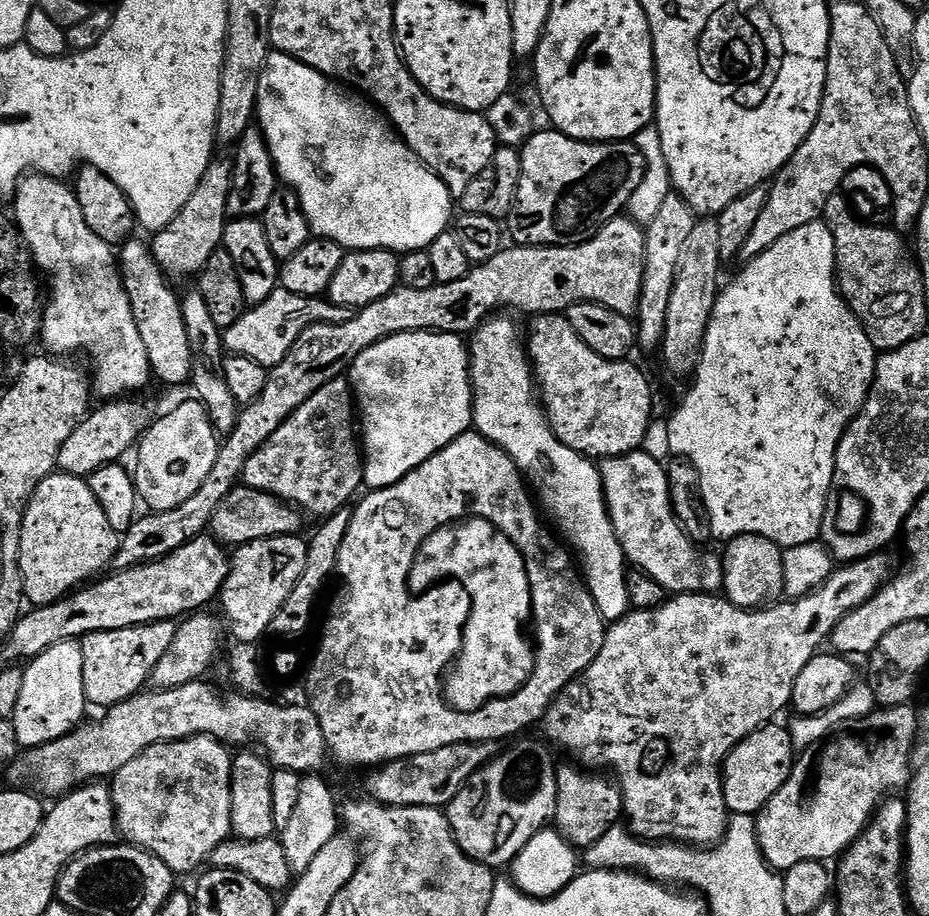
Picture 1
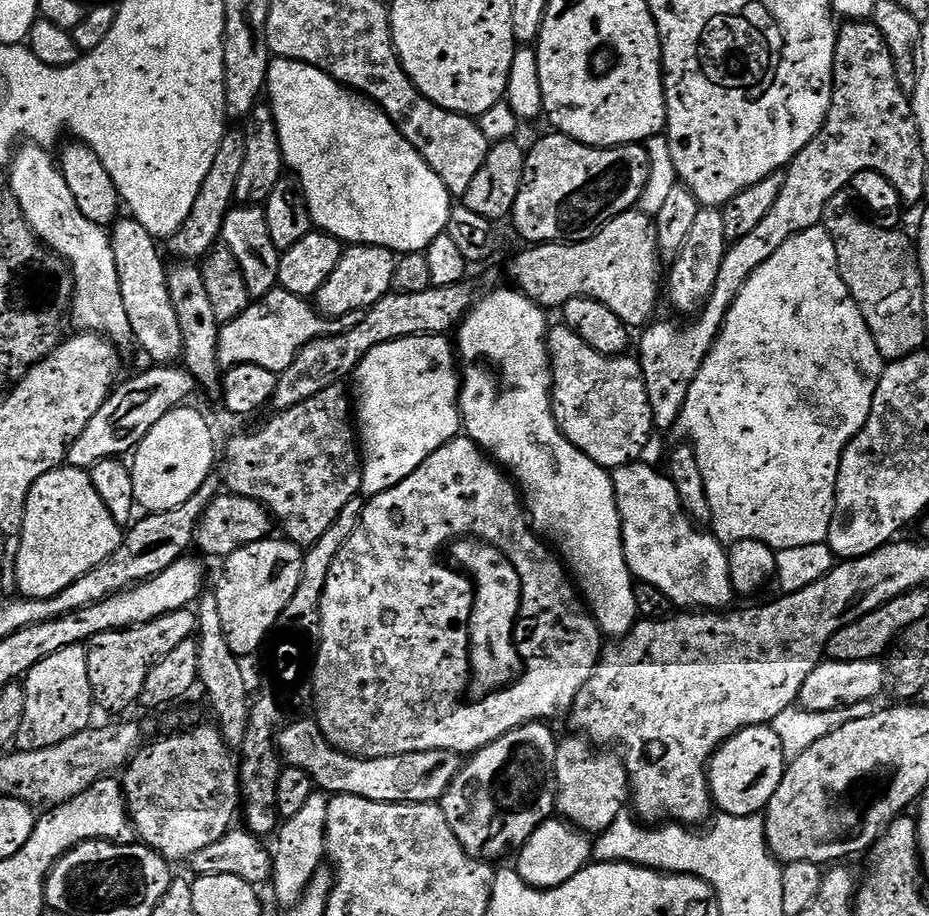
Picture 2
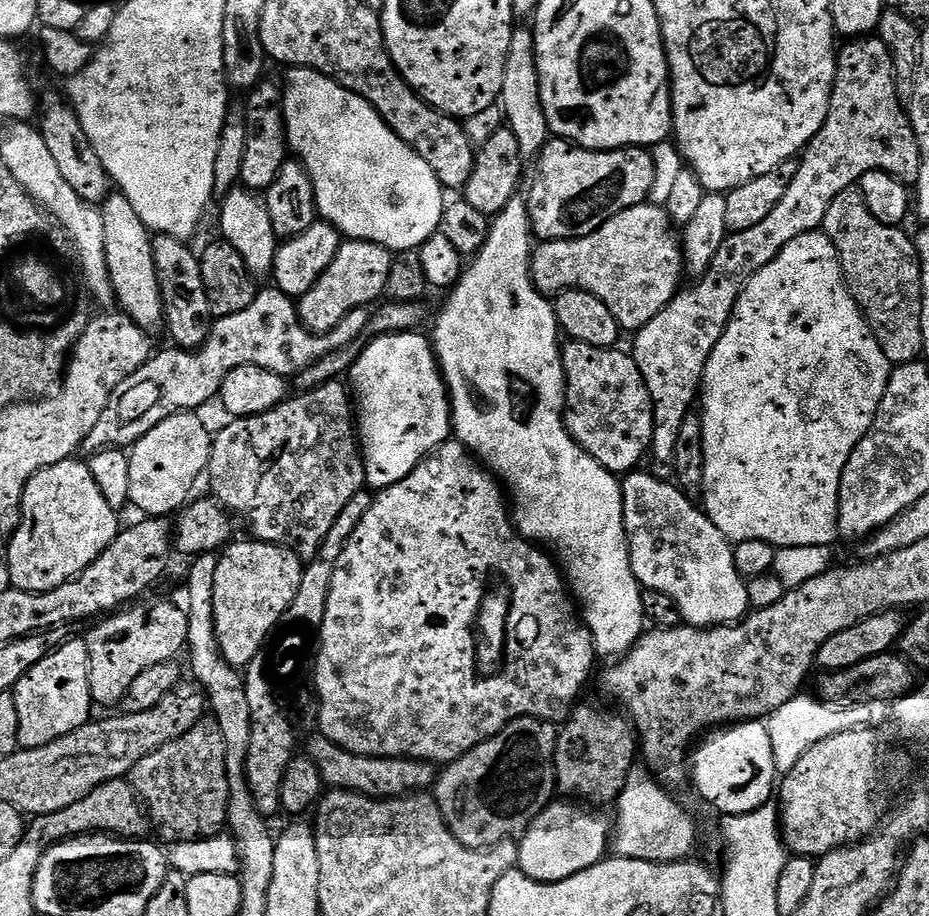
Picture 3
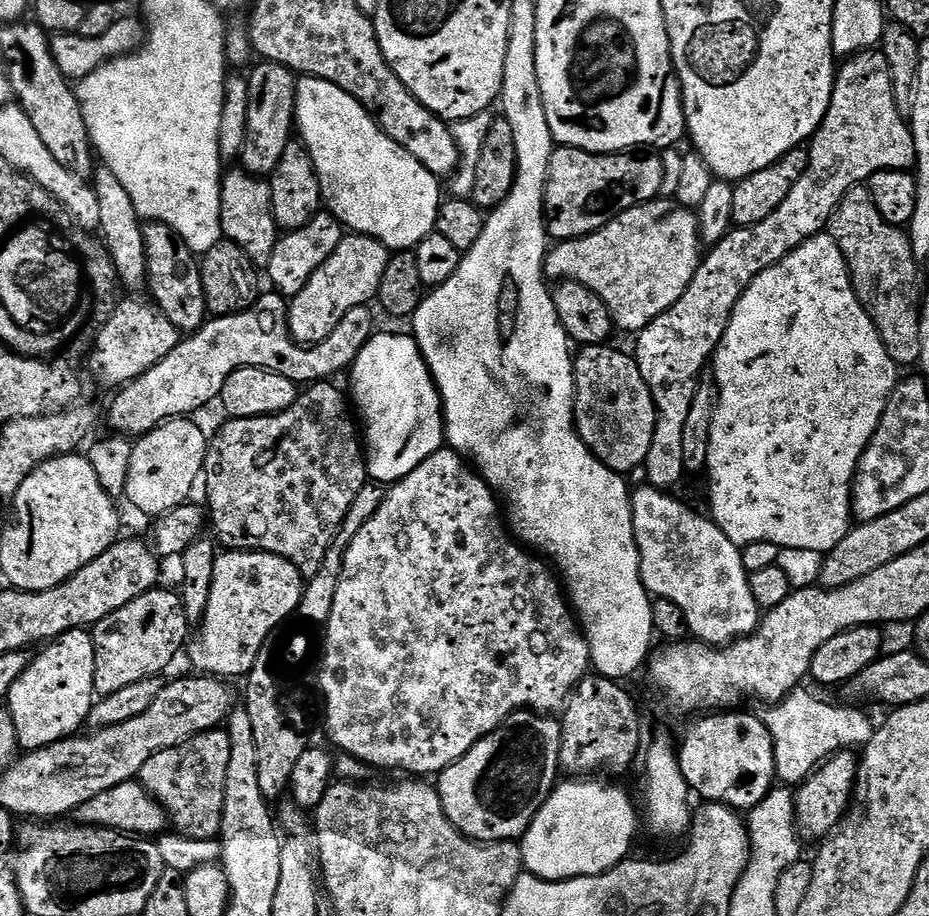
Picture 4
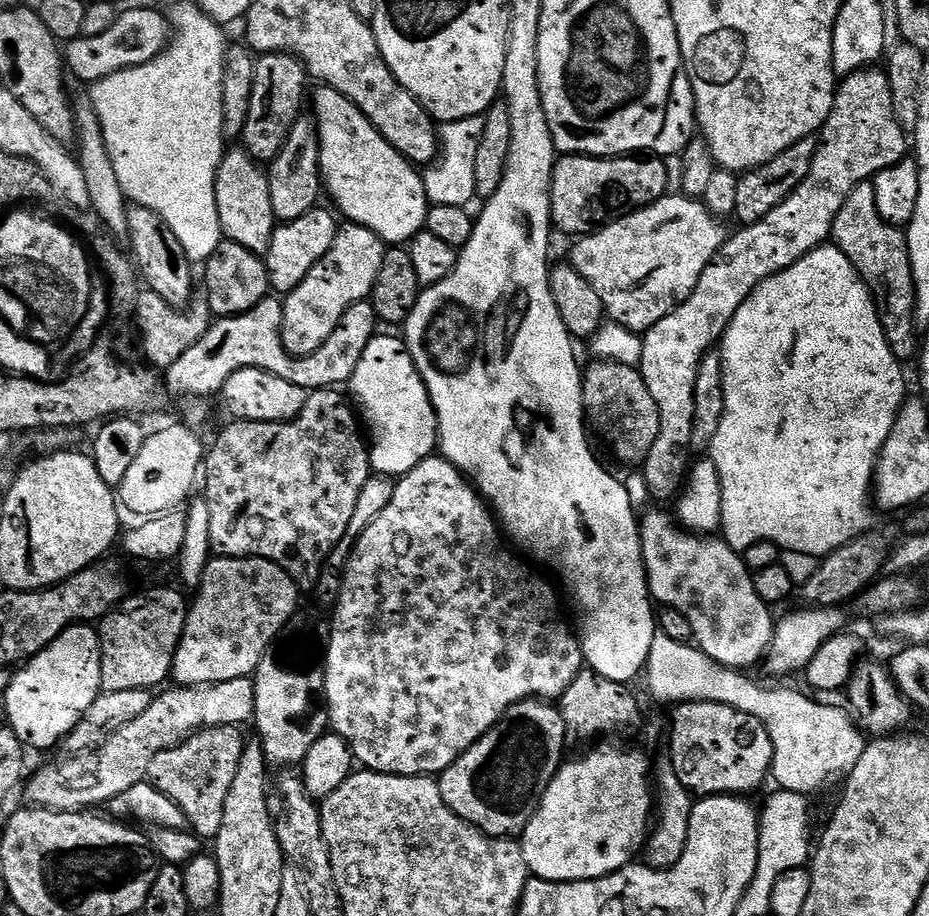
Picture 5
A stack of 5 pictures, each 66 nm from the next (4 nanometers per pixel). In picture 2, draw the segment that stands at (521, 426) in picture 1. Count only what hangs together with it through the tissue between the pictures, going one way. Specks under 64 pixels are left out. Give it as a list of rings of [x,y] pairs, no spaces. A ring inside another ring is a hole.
[[[515,287],[496,288],[488,292],[484,297],[477,299],[472,308],[464,316],[458,325],[458,331],[454,336],[454,348],[458,353],[458,371],[460,374],[460,419],[463,431],[481,448],[505,473],[510,474],[511,479],[518,485],[522,493],[522,503],[526,509],[526,515],[535,531],[549,545],[554,546],[555,551],[562,557],[563,563],[570,569],[578,591],[589,611],[595,618],[601,633],[608,638],[619,638],[626,635],[638,622],[636,603],[634,602],[634,577],[628,569],[626,554],[624,553],[624,535],[620,525],[620,511],[616,505],[616,495],[609,469],[598,466],[582,450],[578,450],[566,439],[556,425],[556,419],[552,413],[552,366],[548,359],[548,329],[550,321],[547,320],[545,309],[535,304],[531,298]]]

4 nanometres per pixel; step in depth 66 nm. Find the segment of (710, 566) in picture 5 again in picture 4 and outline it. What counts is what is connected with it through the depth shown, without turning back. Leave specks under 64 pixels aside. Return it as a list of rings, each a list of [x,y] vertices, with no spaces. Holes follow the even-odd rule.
[[[643,486],[631,493],[632,497],[632,517],[634,518],[634,538],[638,542],[638,554],[640,555],[640,577],[645,588],[653,597],[661,596],[662,598],[670,598],[670,602],[675,602],[682,614],[686,614],[686,622],[688,623],[689,633],[701,644],[711,644],[713,646],[727,646],[733,640],[743,640],[746,636],[751,636],[760,626],[762,613],[758,602],[754,602],[754,594],[750,594],[750,582],[748,581],[748,571],[746,566],[742,566],[742,554],[740,548],[734,542],[730,542],[730,538],[726,538],[726,534],[722,534],[722,530],[716,525],[716,521],[707,515],[699,516],[692,508],[687,508],[680,500],[675,500],[675,495],[663,492],[651,486]]]

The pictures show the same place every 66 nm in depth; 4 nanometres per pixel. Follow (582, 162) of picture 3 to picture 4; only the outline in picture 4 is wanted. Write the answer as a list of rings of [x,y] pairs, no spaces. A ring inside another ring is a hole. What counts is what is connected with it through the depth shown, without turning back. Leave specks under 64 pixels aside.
[[[557,147],[550,158],[550,170],[544,191],[544,214],[549,237],[559,242],[589,236],[591,232],[596,232],[602,226],[609,224],[618,214],[657,199],[662,190],[664,161],[659,155],[640,155],[644,154],[601,154],[577,148]]]

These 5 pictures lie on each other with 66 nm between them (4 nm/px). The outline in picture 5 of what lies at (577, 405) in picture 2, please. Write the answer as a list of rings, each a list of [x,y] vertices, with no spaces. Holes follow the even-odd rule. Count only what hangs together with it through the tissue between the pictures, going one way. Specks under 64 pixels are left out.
[[[597,359],[583,369],[584,381],[584,415],[591,431],[601,436],[616,451],[616,456],[624,464],[643,465],[650,454],[650,446],[654,446],[654,438],[658,438],[658,406],[654,406],[654,398],[650,398],[650,390],[646,390],[646,382],[642,378],[639,367],[632,368],[625,362]]]

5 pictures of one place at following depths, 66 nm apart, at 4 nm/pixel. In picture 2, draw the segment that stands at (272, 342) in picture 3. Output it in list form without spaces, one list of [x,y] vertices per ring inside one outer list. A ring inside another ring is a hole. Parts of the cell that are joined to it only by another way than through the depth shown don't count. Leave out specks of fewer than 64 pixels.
[[[277,286],[270,294],[253,299],[241,316],[221,327],[218,358],[225,369],[235,364],[253,364],[279,374],[294,362],[302,346],[323,336],[342,334],[358,326],[363,317],[364,312],[351,312],[335,318],[322,316],[305,297],[295,296]],[[148,366],[145,372],[130,377],[125,384],[117,383],[109,391],[106,402],[102,402],[102,410],[98,410],[98,414],[94,414],[94,418],[90,418],[86,430],[82,430],[82,434],[78,434],[78,438],[68,448],[67,463],[73,468],[91,470],[99,460],[127,457],[140,445],[142,438],[146,438],[146,434],[154,426],[154,422],[158,422],[158,418],[162,418],[170,410],[181,407],[187,401],[184,399],[192,391],[197,391],[197,388],[196,379],[183,366]]]

